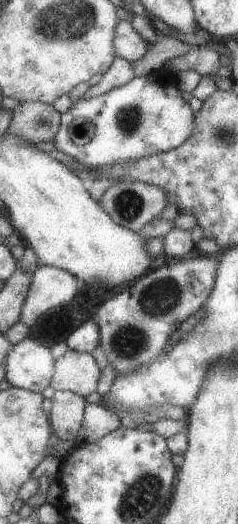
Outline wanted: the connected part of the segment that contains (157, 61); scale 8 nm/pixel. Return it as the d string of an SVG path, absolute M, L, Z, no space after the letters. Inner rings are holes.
M158 36L141 59L131 62L131 71L134 76L149 75L156 69L161 69L165 61L191 51L191 47L175 38Z

